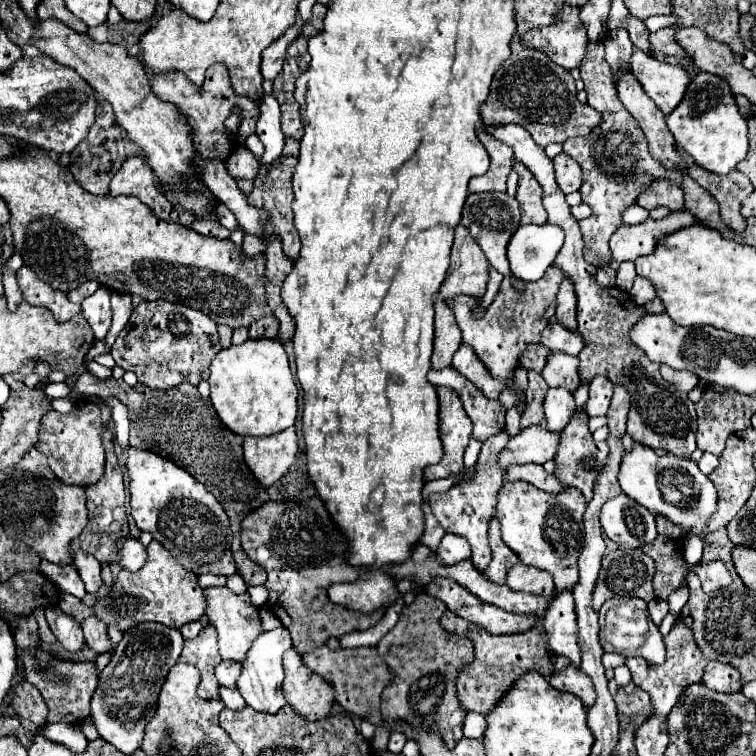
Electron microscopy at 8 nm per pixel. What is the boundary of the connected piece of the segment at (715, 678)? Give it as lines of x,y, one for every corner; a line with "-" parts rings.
708,662
706,664
702,684
706,684
710,690
728,692
728,694
740,692
740,688
742,688
740,674
732,666
726,666
722,662

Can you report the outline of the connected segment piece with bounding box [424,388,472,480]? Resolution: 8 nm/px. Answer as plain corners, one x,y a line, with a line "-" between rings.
436,388
440,398
440,434
444,444
444,458
424,470
426,480
448,478
462,470
464,450
472,436
472,422
462,408
460,396
452,388

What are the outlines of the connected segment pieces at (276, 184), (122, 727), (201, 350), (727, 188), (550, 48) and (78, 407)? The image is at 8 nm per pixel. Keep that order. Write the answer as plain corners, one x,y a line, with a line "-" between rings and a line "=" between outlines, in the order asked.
278,158
276,162
272,164
262,164
260,166
260,172
258,176
254,178
254,190
252,194
248,196
248,202
256,208
264,208
268,212
268,222
266,222
266,228
268,228
268,236
278,236
284,244
284,254
290,258
290,260
296,260
298,258
298,252
300,252
300,238
298,238
298,232
294,228
294,222
292,222
292,202
294,202
294,190
292,190
292,174
294,174
294,168
296,168
298,160
296,158
=
148,624
144,634
126,632
120,640
110,664
102,670
98,688
92,698
92,716
100,736
124,754
140,748
144,728
156,712
158,694
168,670
178,662
182,652
182,634
164,624
=
156,300
156,302
140,302
124,330
114,342
112,358
124,370
130,370
138,376
148,388
166,390
178,386
182,382
198,384
200,380
208,380
210,362
222,350
218,342
216,322
212,322
200,310
192,310
188,306
=
698,164
688,166
688,174
718,200
724,224
736,234
742,234
746,230
746,218
740,214
740,204
754,190
750,180
738,170
732,170
726,176
718,176
700,168
=
564,4
560,14
556,14
556,22
546,28
528,30
520,40
522,46
548,54
552,62
566,70
578,68
588,44
578,12
578,6
=
88,400
76,402
72,412
68,412
68,414
58,414
58,412
50,410
42,418
36,448
48,456
48,466
60,478
60,482
86,488
92,482
100,480
104,474
102,432
104,432
104,426
100,420
98,404
88,402

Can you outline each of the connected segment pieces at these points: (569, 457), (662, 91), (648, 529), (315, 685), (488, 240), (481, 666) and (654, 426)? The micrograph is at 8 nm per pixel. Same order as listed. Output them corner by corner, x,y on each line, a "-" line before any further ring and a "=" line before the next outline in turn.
576,412
574,418
568,422
568,426
562,430
562,438
560,438
560,446
558,446
558,454
554,458
556,462
556,470
554,476
560,480
562,486
576,486
586,502
592,500
592,488
594,488
594,480
596,474
600,474
600,470
604,468
608,458
608,446
606,442
596,442
588,430
588,416
586,412
=
634,48
632,54
632,74
642,84
644,92
656,102
656,106
668,116
684,98
684,90
688,88
688,74
682,66
672,66
656,60
654,56
=
626,494
610,498
600,514
602,530
618,544
638,548
658,536
654,514
=
296,650
284,654
284,672
286,678
282,682
282,692
292,710
308,722
326,718
334,704
332,686
328,686
316,672
308,670
=
480,192
480,194
468,194
464,212
462,212
462,224
468,226
472,232
472,238
480,244
484,250
488,262
504,276
510,276
508,258
506,258
506,246
516,228
520,226
520,206
516,198
510,198
506,192
=
450,610
444,612
440,624
452,634
460,634
460,636
468,634
468,638
474,642
476,658
470,666
466,666
460,672
458,682
456,682
458,698
466,710
486,716
488,710
492,710
492,706
496,706
496,702
500,702
500,698
504,698
504,692
508,692
522,674
534,670
534,672
542,674
544,678
550,678
554,672
556,654
552,654
552,650
548,646
548,636
544,634
544,628
540,624
530,628
528,632
492,636
484,628
480,628
472,622
466,622
464,618
452,614
=
480,124
480,126
494,138
512,146
516,160
526,164
526,168
536,176
536,180
540,182
544,190
542,202
548,212
548,224
558,224
566,234
566,242
562,250
558,252
556,262
552,266
560,268
564,276
572,280
574,292
578,298
578,332
584,340
584,350
578,354
580,380
582,380
580,384
586,386
592,382
596,374
600,374
600,376
606,376
610,382
624,386
632,396
626,434
632,436
632,440
642,442
650,448
664,448
672,452
674,456
688,458
696,450
694,402
690,402
690,398
684,392
664,382
664,378
660,376
660,364
650,362
644,350
640,350
628,338
628,330
634,326
634,322
638,322
646,314
646,310
642,306
636,306
626,292
618,288
604,288
596,282
596,266
588,264
582,256
584,240
580,234
580,226
578,226
578,220
570,212
564,192
556,186
552,160
546,156
544,148
532,140
528,130
524,130
520,124
504,124
504,126

